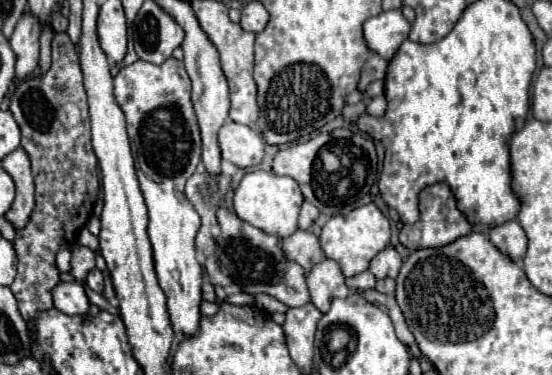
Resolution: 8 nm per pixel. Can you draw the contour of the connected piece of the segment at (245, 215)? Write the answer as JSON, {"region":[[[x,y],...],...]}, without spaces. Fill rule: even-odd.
{"region":[[[249,171],[241,179],[239,187],[235,189],[235,197],[233,197],[235,215],[239,219],[251,223],[253,227],[257,227],[265,233],[277,235],[281,241],[297,231],[297,217],[299,217],[301,203],[303,203],[303,195],[301,195],[301,189],[295,183],[295,179],[279,177],[279,175],[267,173],[267,171]]]}

